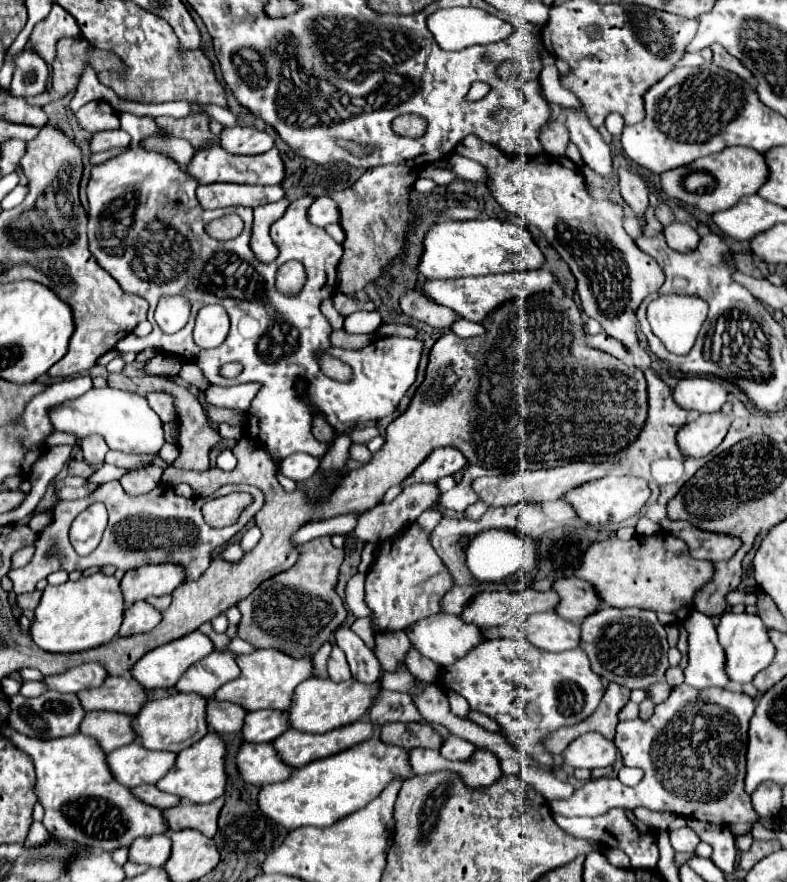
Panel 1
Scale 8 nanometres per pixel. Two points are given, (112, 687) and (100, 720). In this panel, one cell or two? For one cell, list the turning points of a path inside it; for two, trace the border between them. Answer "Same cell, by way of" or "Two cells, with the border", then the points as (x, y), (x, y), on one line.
Two cells, with the border (86, 713), (90, 713), (93, 711), (112, 711), (115, 713), (126, 713), (127, 715), (132, 716)

